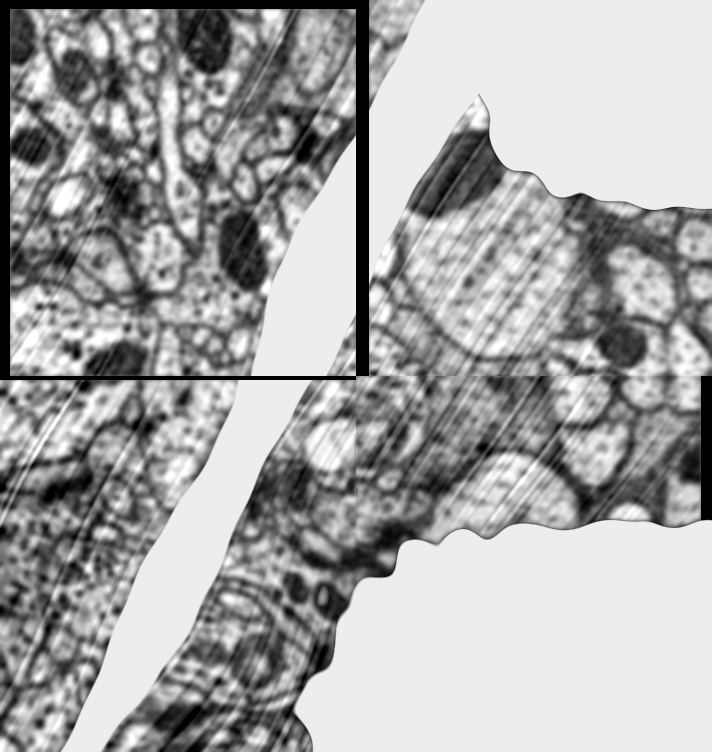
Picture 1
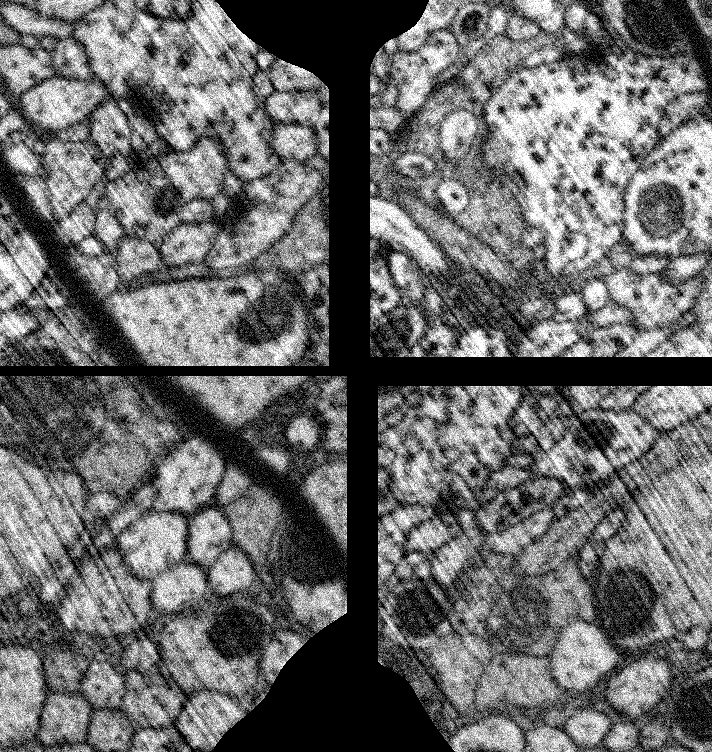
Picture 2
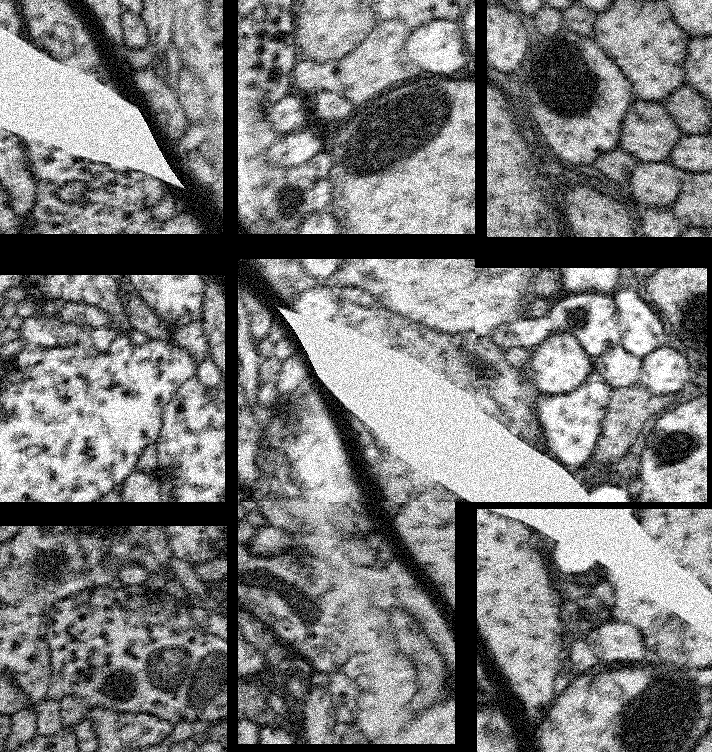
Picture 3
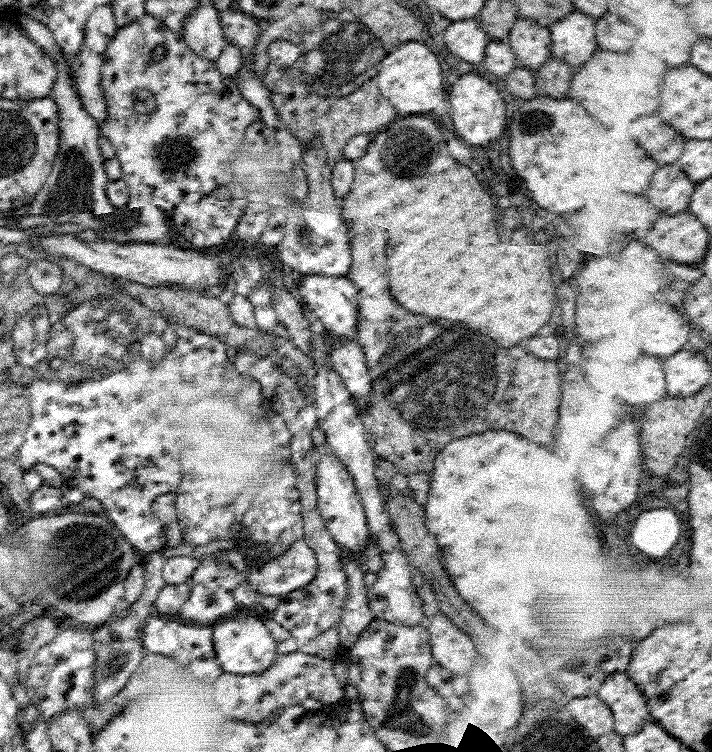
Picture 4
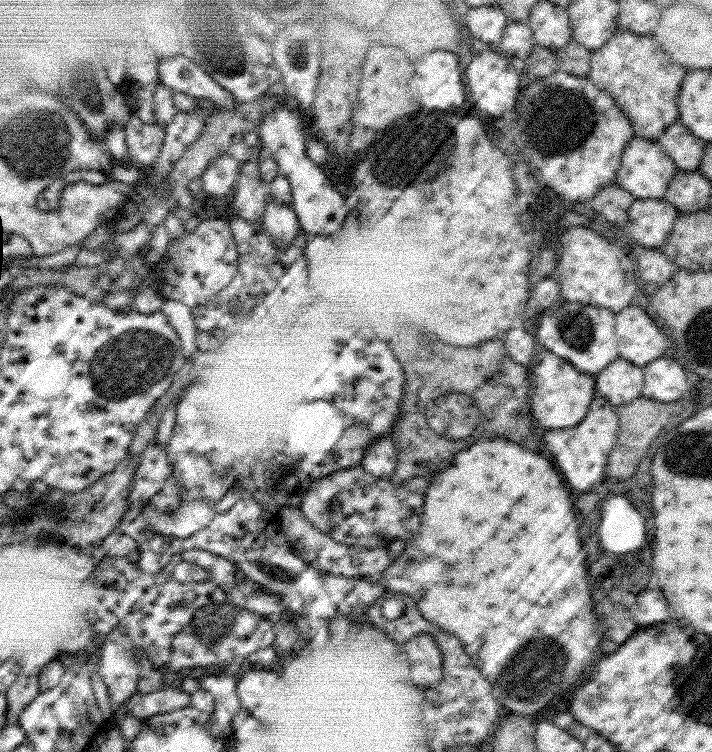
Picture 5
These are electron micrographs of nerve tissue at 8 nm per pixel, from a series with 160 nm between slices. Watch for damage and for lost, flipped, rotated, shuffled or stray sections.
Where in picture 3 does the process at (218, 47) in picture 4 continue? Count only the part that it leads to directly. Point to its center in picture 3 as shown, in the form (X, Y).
(319, 229)

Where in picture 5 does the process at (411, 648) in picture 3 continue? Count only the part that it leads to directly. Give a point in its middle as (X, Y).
(461, 712)

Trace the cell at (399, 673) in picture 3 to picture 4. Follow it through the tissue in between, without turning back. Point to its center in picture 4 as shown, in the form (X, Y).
(453, 649)

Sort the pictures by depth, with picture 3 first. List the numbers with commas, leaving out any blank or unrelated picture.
3, 1, 5, 2, 4

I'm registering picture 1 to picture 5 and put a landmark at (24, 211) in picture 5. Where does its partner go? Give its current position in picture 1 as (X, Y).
(19, 211)

